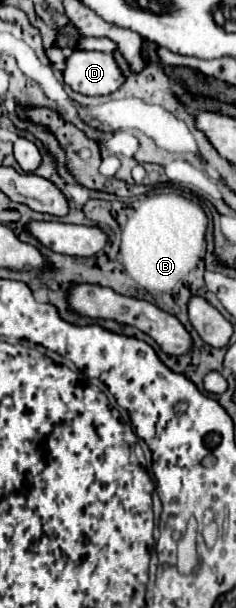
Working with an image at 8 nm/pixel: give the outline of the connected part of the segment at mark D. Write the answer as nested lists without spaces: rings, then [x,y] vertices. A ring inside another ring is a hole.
[[[67,51],[63,81],[83,95],[109,95],[125,81],[125,77],[111,53]]]

